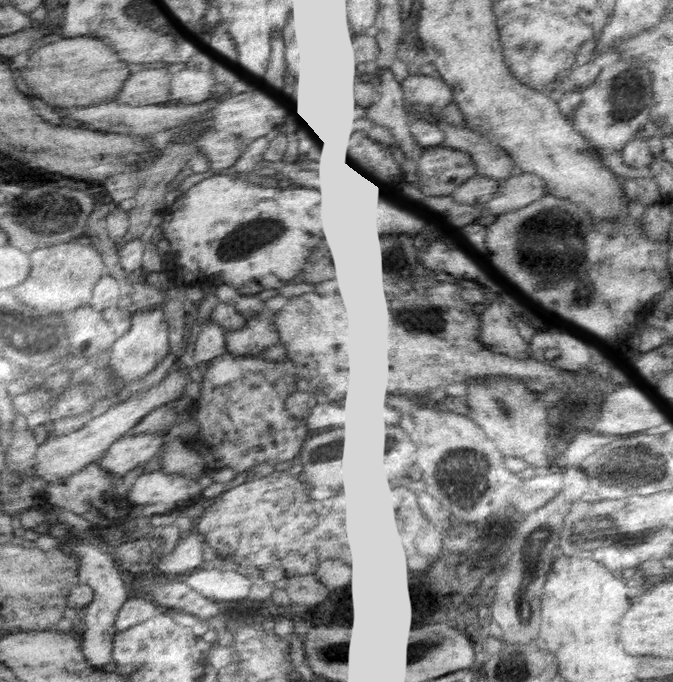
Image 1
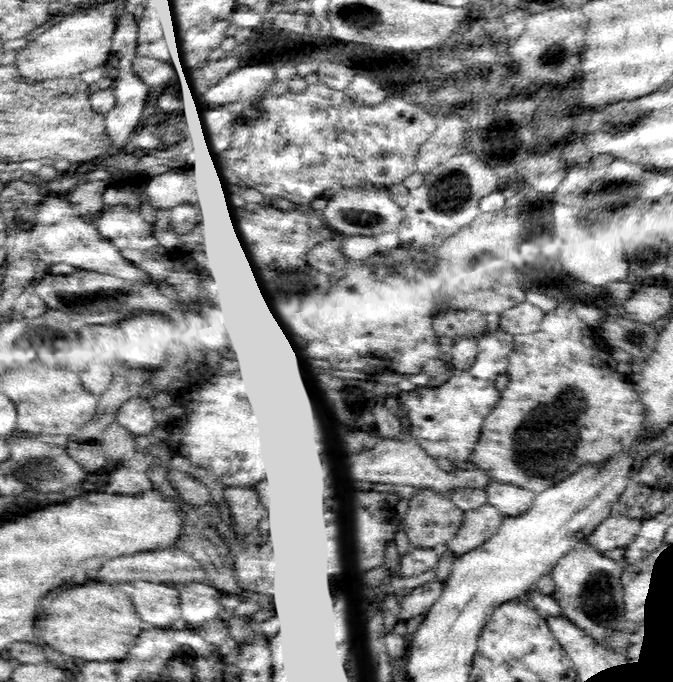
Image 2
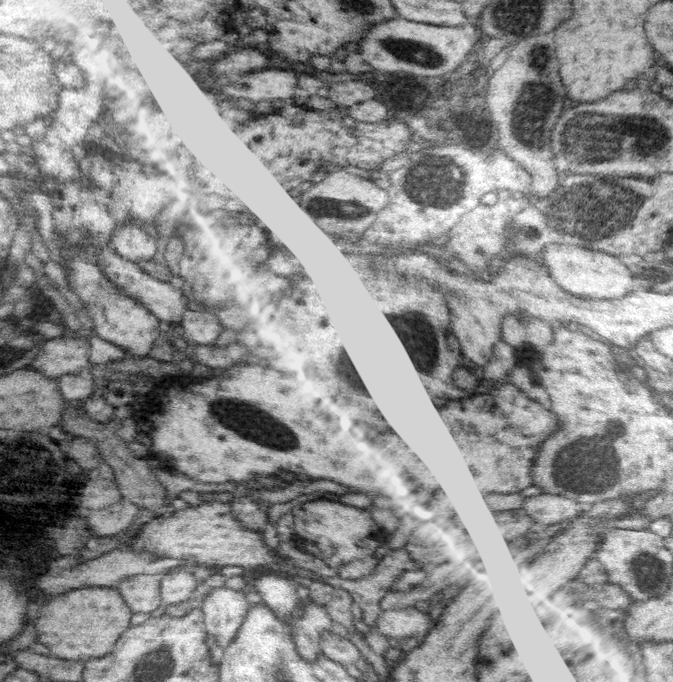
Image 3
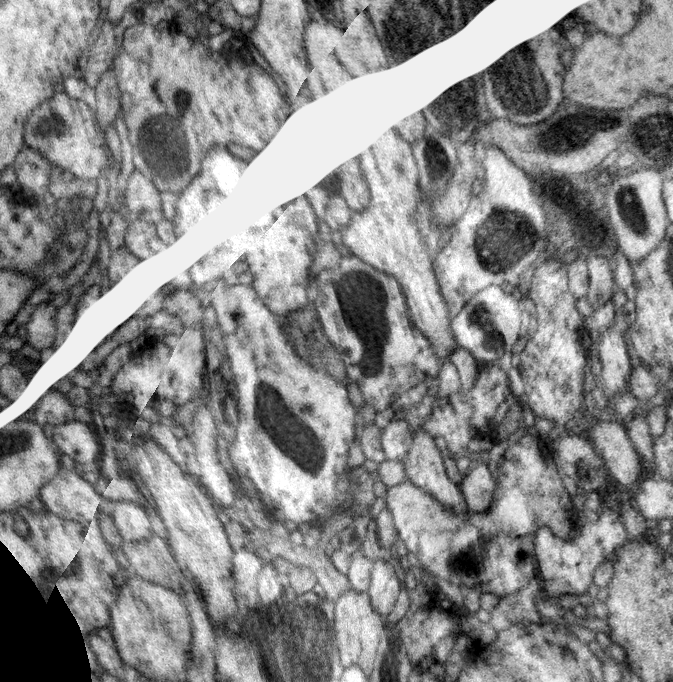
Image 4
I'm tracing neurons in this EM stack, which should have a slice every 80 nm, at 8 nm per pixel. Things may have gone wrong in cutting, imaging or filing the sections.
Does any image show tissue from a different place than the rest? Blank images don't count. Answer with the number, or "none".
none

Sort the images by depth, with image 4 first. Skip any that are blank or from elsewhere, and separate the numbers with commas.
4, 3, 1, 2

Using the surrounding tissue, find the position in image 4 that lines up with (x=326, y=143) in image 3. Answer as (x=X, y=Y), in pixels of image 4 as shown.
(x=553, y=321)

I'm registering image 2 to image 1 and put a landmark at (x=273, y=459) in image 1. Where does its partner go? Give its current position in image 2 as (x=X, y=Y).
(x=287, y=212)

